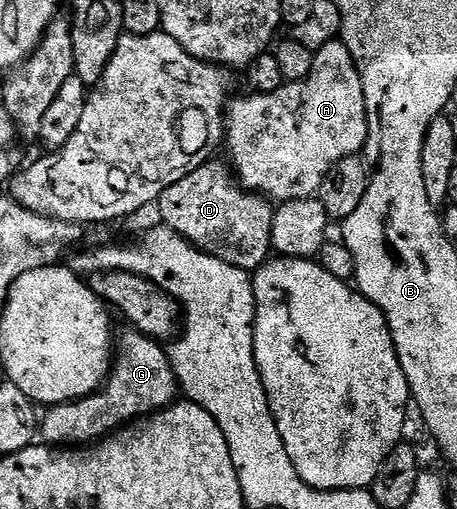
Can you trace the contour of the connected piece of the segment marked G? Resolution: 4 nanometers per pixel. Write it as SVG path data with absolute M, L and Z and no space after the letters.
M126 329L117 340L110 375L102 388L86 399L49 408L41 416L40 435L46 438L43 440L47 444L62 449L71 445L94 445L115 431L171 406L179 395L178 378L174 375L167 348L159 340L151 339L141 331Z

